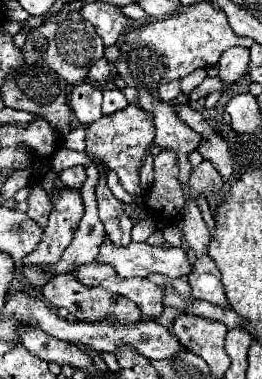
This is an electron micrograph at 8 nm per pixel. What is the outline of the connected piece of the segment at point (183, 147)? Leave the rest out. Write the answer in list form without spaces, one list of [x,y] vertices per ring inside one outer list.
[[[139,90],[137,104],[153,114],[153,122],[157,128],[155,144],[163,150],[173,150],[177,154],[179,182],[185,194],[189,194],[189,176],[193,172],[193,166],[189,164],[189,154],[199,146],[201,136],[177,116],[173,104],[155,100],[147,90]]]

